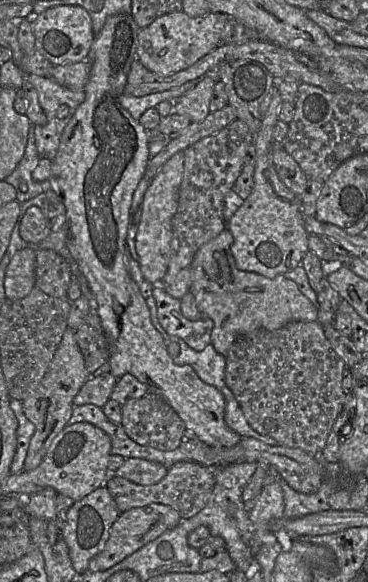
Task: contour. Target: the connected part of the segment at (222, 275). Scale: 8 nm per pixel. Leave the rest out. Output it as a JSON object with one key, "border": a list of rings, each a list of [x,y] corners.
{"border":[[[225,229],[216,238],[199,248],[194,256],[191,268],[190,291],[195,297],[196,305],[202,316],[214,322],[211,345],[213,345],[217,353],[226,356],[239,337],[257,329],[275,331],[292,322],[317,321],[317,308],[301,293],[294,281],[283,275],[268,278],[258,273],[239,270],[231,252],[233,242],[234,238],[231,232]]]}

